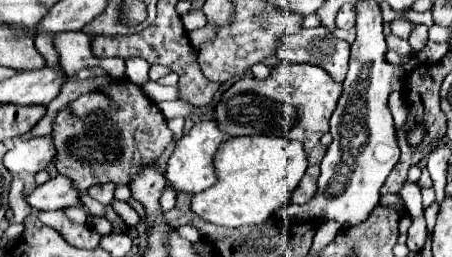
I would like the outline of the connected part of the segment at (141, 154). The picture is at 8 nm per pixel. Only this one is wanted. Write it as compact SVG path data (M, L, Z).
M116 85L104 89L104 93L116 101L118 111L90 115L88 119L78 121L64 107L54 121L52 137L58 149L56 169L58 173L74 179L76 187L82 191L108 181L114 185L130 185L132 177L140 173L142 167L156 165L174 141L174 133L168 129L164 115L148 97L144 97L138 85Z

